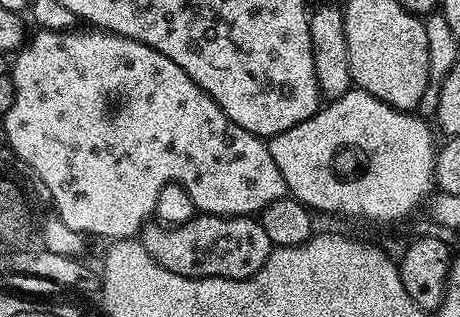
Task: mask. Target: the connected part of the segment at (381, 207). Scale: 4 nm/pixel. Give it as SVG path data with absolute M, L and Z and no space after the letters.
M352 87L345 95L328 100L309 119L270 138L269 155L273 155L273 163L277 163L285 179L288 194L316 214L336 213L339 217L376 221L379 225L403 221L428 200L435 185L436 134L419 115L415 111L394 109L363 89Z

